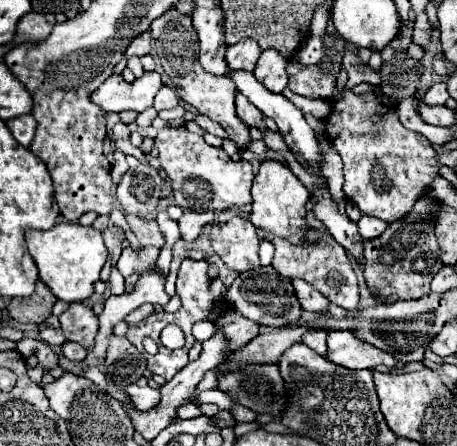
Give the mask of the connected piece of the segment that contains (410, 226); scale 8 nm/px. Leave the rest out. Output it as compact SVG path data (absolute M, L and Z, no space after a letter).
M424 197L418 199L412 213L398 223L388 225L388 229L374 241L364 241L364 279L370 289L376 289L384 303L396 303L400 299L420 299L430 295L430 281L440 271L440 247L436 243L434 225L432 225L432 209L438 199Z

